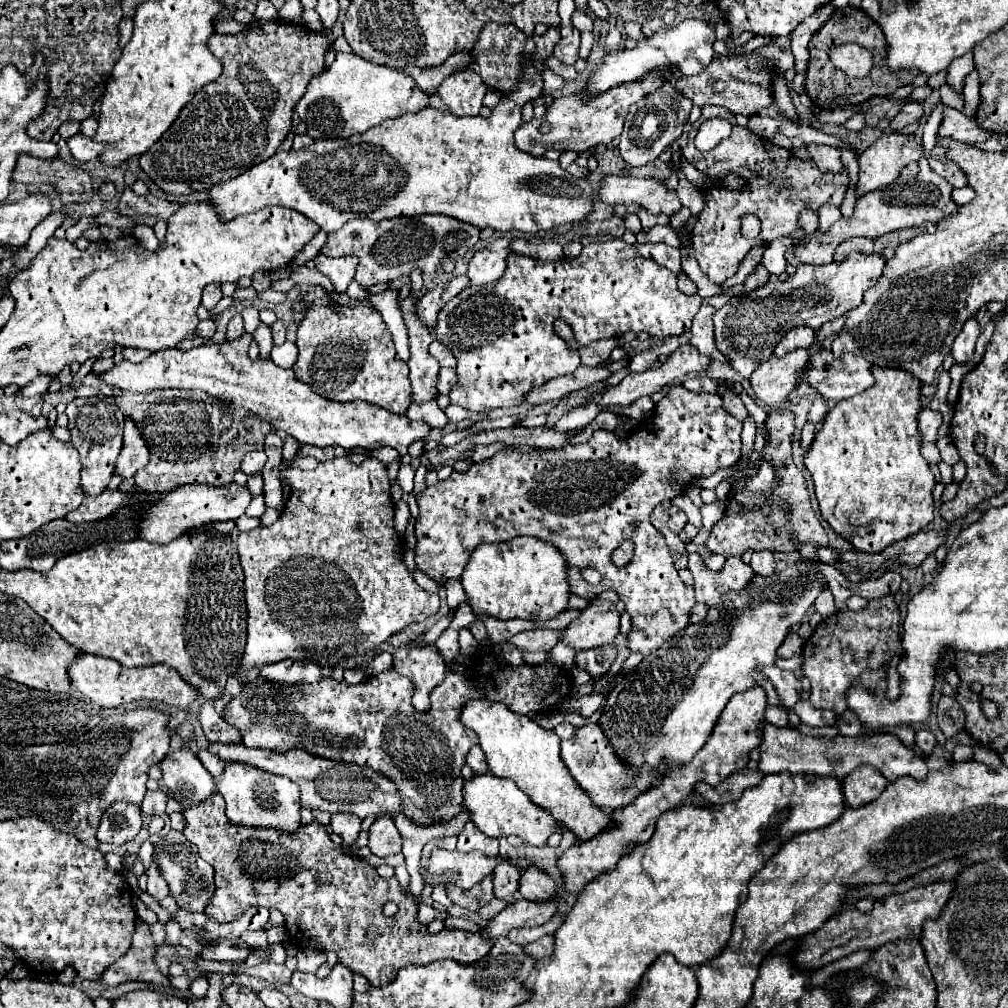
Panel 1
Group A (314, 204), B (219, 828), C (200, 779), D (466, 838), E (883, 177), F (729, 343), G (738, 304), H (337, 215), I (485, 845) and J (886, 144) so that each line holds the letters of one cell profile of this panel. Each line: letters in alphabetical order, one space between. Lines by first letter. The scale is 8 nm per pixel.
A H
B
C
D I
E J
F G

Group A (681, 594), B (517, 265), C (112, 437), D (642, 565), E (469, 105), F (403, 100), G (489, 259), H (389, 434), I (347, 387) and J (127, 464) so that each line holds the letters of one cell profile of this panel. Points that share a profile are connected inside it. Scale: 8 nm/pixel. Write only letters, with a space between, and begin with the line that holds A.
A D
B
C
E
F
G
H
I
J

